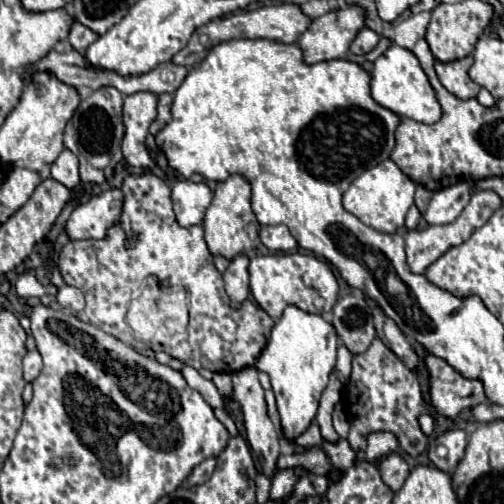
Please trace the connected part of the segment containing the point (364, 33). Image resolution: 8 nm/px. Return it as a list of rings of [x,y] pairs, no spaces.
[[[364,27],[364,29],[356,35],[356,39],[352,41],[350,51],[352,51],[354,55],[366,55],[366,53],[370,53],[370,51],[378,45],[378,41],[380,41],[380,35],[374,33],[372,29]]]

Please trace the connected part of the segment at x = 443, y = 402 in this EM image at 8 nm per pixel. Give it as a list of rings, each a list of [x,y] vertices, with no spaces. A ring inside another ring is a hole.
[[[434,355],[426,357],[426,365],[430,371],[430,405],[438,413],[456,417],[466,407],[486,403],[480,381],[464,379],[444,359]]]

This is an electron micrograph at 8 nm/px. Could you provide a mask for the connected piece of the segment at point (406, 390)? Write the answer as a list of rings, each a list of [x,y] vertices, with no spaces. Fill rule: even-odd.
[[[376,337],[364,353],[352,357],[352,375],[346,383],[346,397],[352,413],[348,443],[354,451],[364,451],[368,445],[368,435],[376,431],[390,431],[398,439],[400,451],[414,459],[426,451],[428,437],[422,433],[418,417],[430,413],[430,405],[424,401],[416,373],[410,371],[380,341],[380,337]]]

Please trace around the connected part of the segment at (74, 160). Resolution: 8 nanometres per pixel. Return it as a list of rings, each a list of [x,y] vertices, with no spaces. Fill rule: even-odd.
[[[64,149],[58,159],[52,165],[52,177],[62,183],[68,189],[76,189],[80,185],[80,173],[78,173],[78,157]]]

